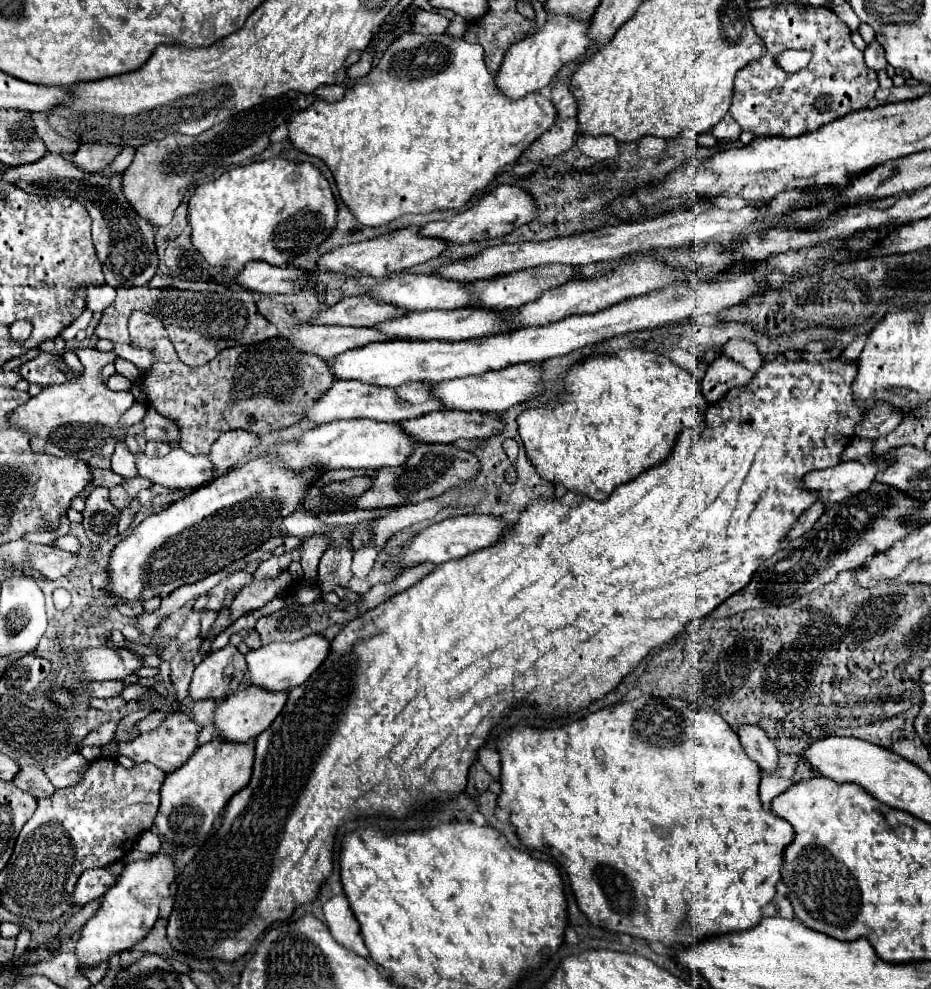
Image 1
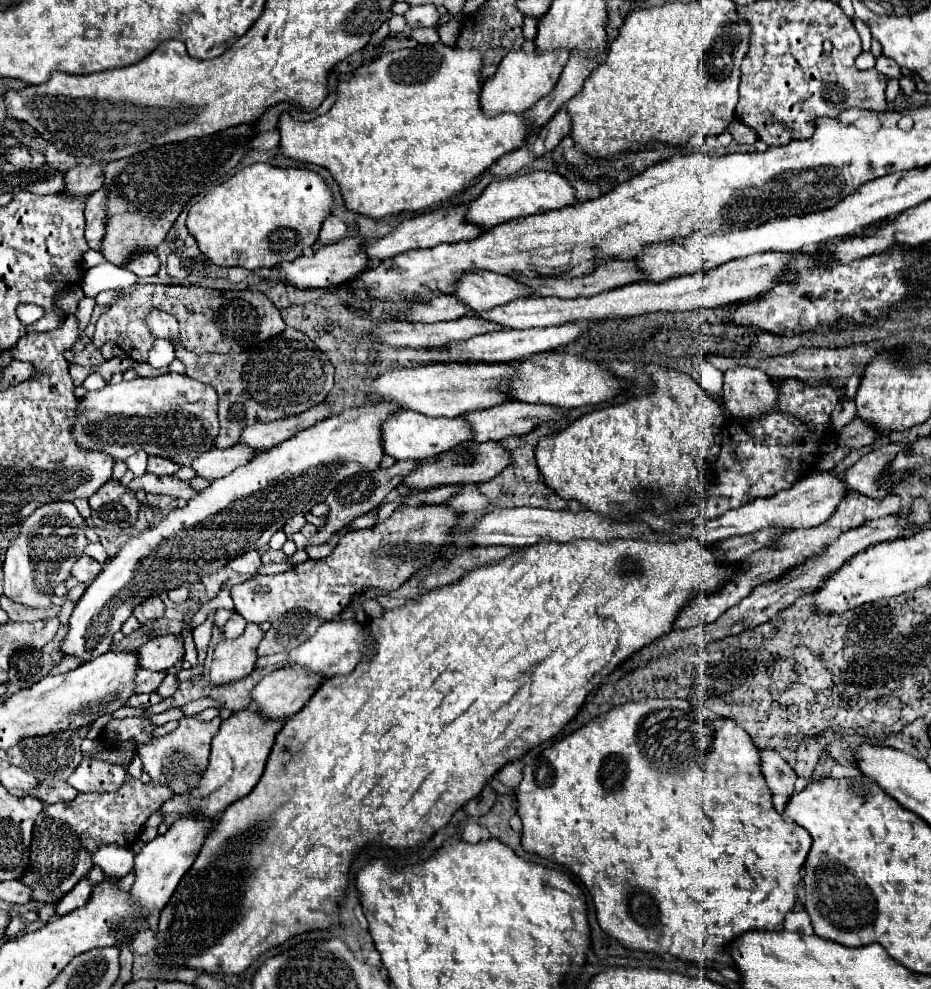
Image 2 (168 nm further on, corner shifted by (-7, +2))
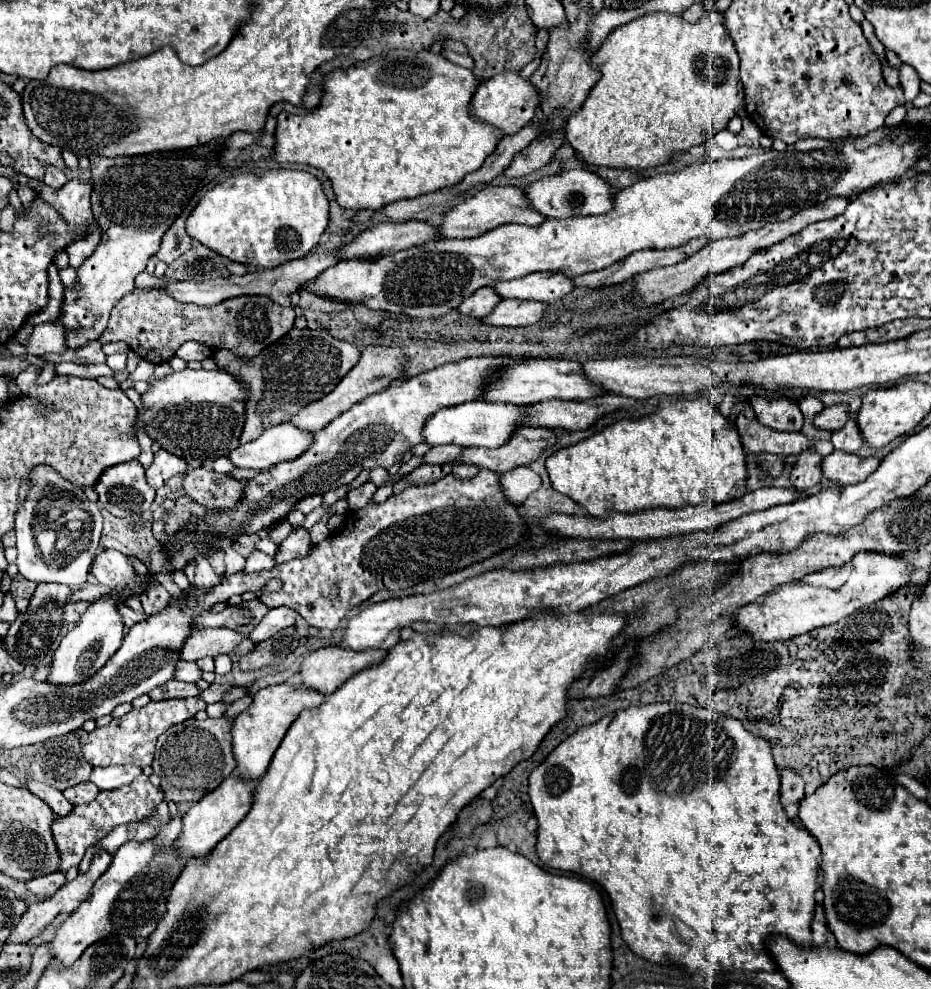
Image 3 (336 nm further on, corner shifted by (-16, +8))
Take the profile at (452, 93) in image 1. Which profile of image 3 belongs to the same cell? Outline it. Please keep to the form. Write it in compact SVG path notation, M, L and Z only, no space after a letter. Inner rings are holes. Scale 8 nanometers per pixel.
M394 49L344 71L332 71L324 85L326 91L320 107L312 113L292 115L282 111L278 115L274 157L280 163L306 163L322 169L332 181L336 201L344 209L378 211L394 201L452 187L468 173L480 169L504 137L502 129L478 121L470 111L470 101L478 87L474 73L432 51L412 53Z

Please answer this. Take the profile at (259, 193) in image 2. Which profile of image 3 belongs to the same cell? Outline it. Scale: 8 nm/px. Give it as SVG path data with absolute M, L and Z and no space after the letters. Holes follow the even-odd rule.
M264 169L264 175L234 175L210 189L188 217L186 231L230 261L270 269L308 255L326 225L328 199L316 175L296 169Z

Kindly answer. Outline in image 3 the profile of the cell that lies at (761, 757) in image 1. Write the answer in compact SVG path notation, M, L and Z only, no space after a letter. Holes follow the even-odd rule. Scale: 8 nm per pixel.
M780 769L780 795L782 795L782 805L788 803L798 803L804 797L804 781L798 773L792 773L790 769Z

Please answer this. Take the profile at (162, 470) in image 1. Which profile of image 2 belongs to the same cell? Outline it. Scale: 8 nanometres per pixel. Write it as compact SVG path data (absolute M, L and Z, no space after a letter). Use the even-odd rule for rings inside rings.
M237 443L235 447L229 449L211 449L203 453L199 459L195 459L191 467L197 471L199 477L215 481L227 477L237 467L247 465L255 455L257 455L255 449L247 447L245 443Z

